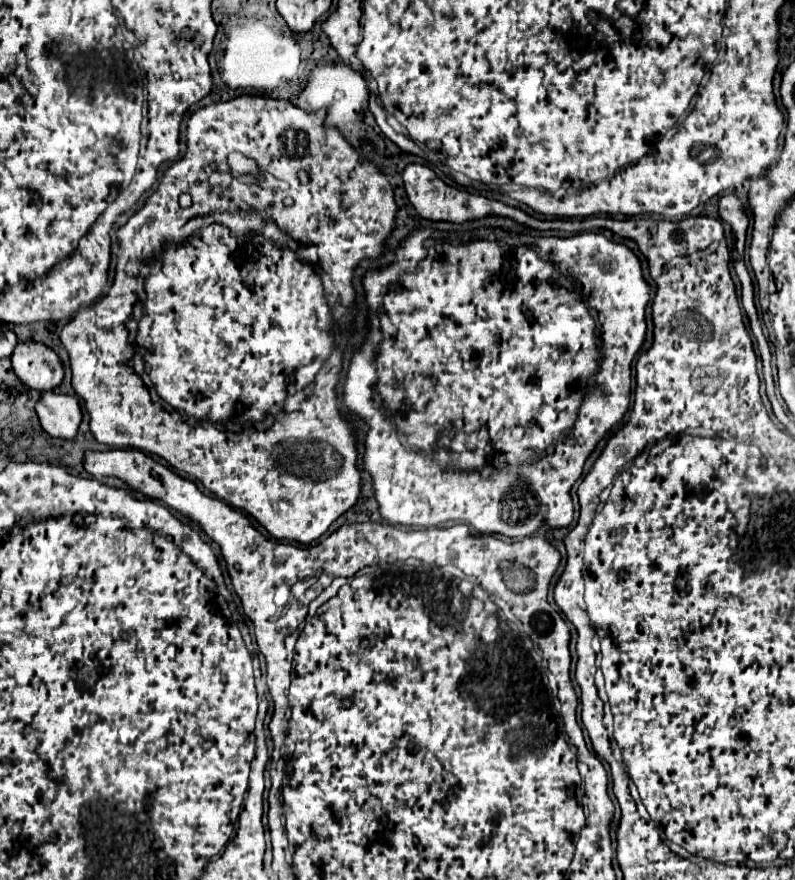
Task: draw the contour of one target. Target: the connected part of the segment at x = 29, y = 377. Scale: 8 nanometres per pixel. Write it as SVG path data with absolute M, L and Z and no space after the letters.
M18 342L12 356L12 370L14 374L34 390L54 390L62 378L64 370L56 352L40 342Z

